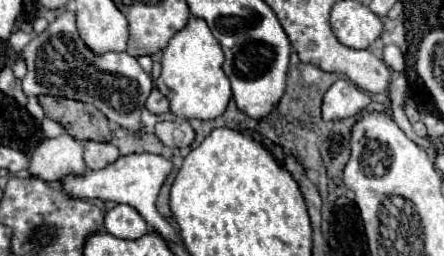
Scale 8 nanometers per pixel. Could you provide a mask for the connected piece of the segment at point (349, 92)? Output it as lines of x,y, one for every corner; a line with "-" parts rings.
338,79
324,95
322,103
322,117
326,121
336,121
344,117
352,117
368,107
370,95
356,87
348,79

